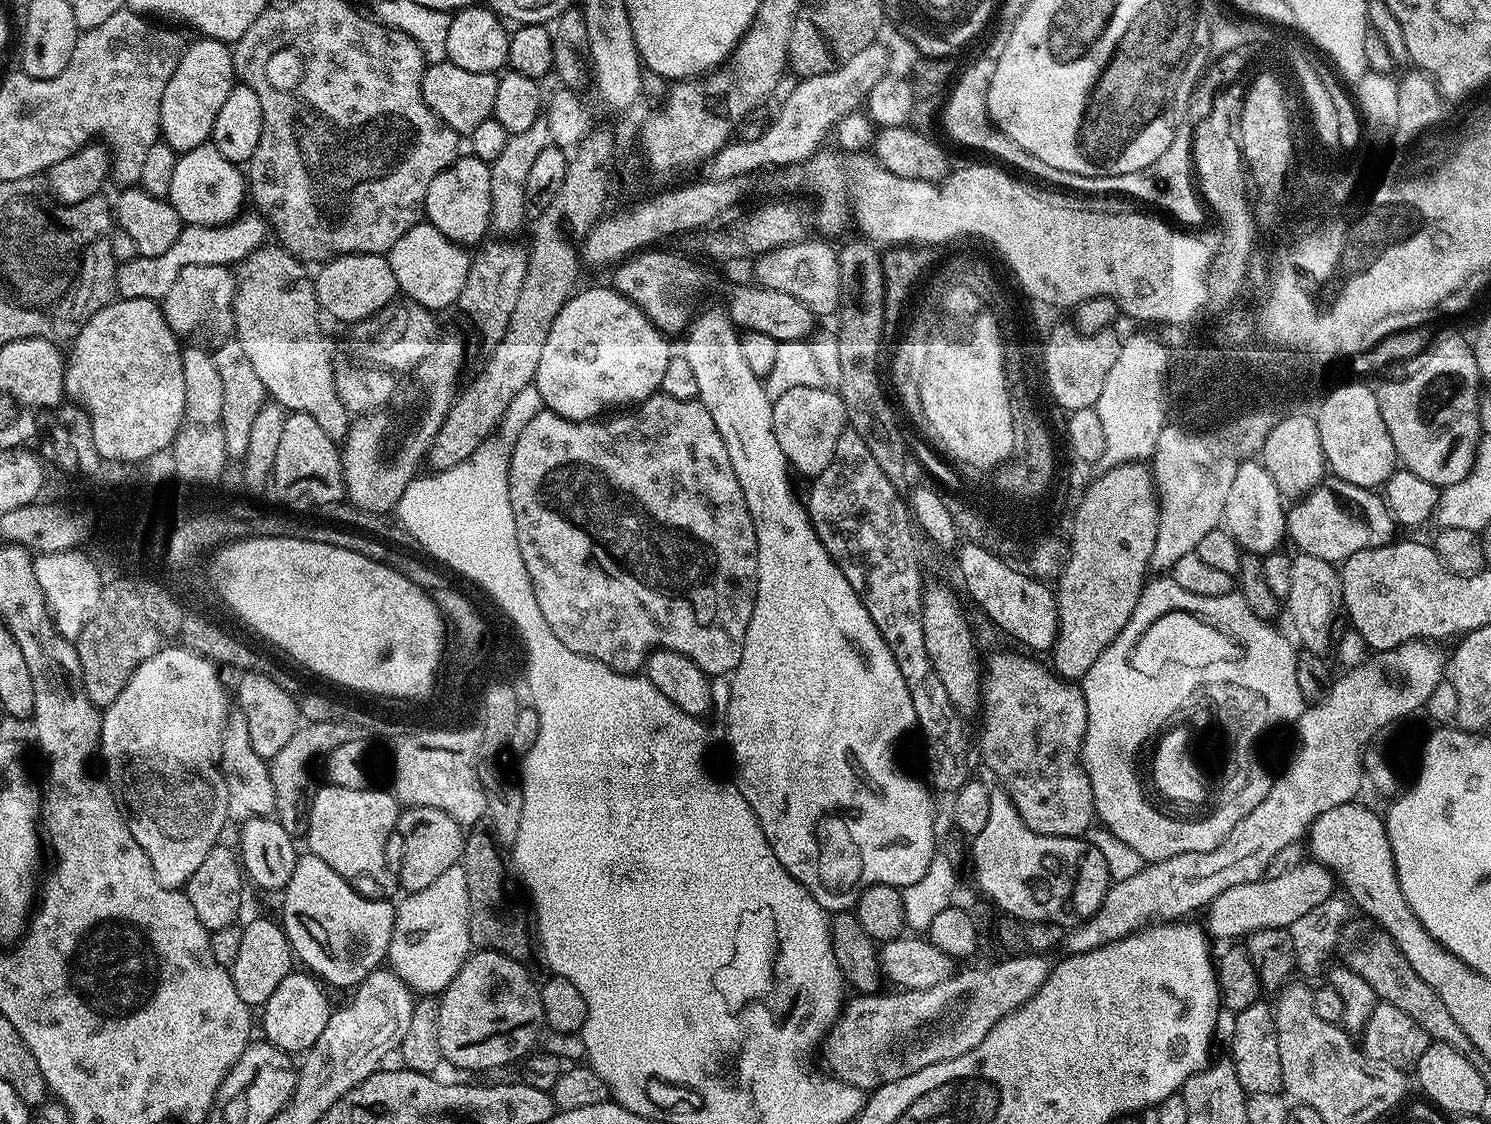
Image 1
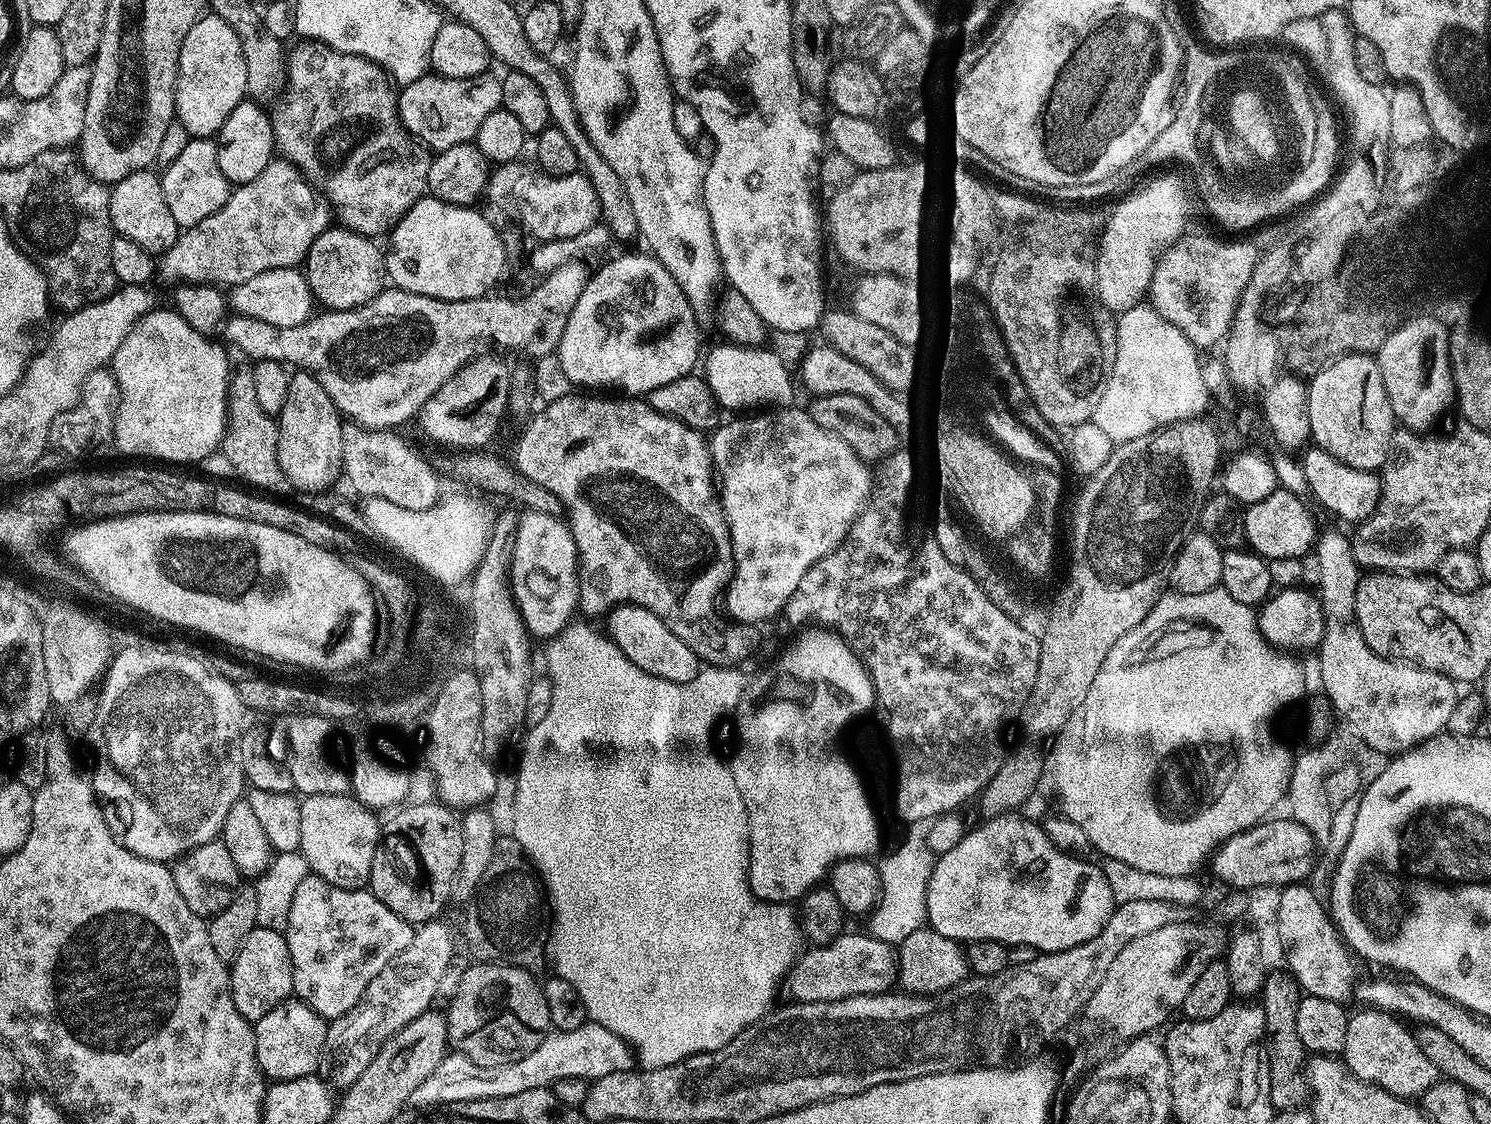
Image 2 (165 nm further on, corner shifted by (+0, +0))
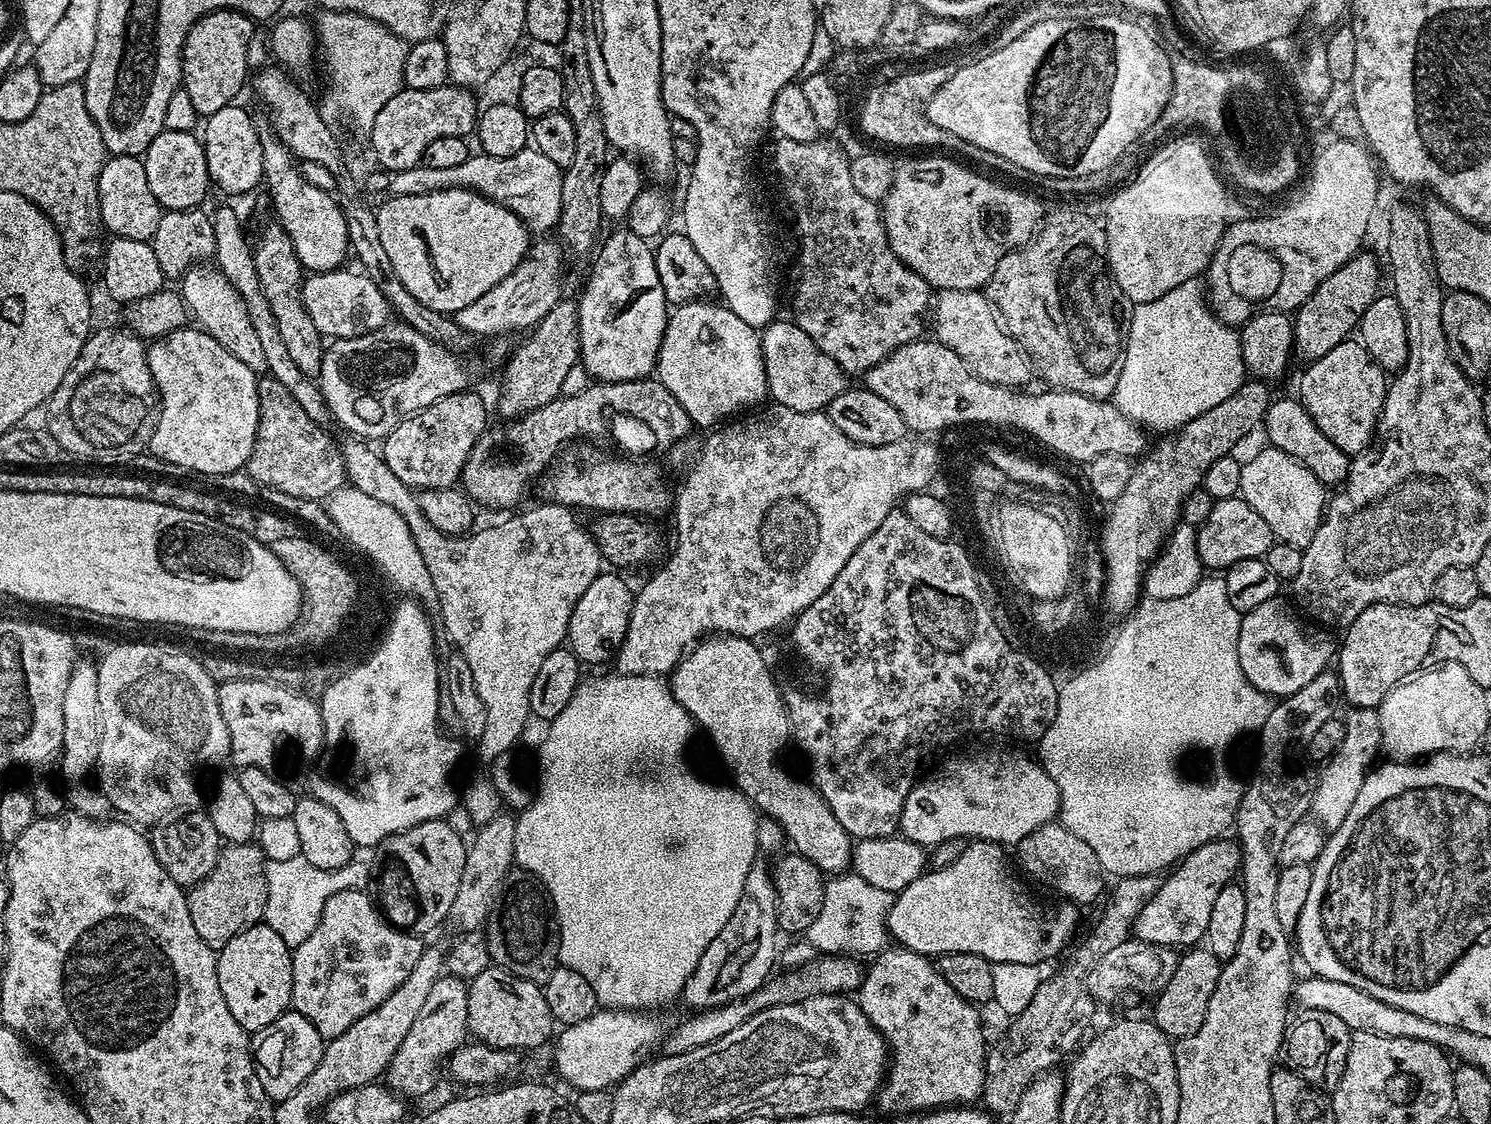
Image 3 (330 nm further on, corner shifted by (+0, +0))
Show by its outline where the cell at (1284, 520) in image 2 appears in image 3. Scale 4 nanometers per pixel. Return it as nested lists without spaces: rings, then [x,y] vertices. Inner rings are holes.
[[[1239,495],[1217,500],[1209,516],[1196,529],[1198,558],[1208,570],[1227,570],[1232,564],[1243,560],[1258,560],[1268,553],[1274,542],[1270,526],[1262,515],[1255,512]]]

